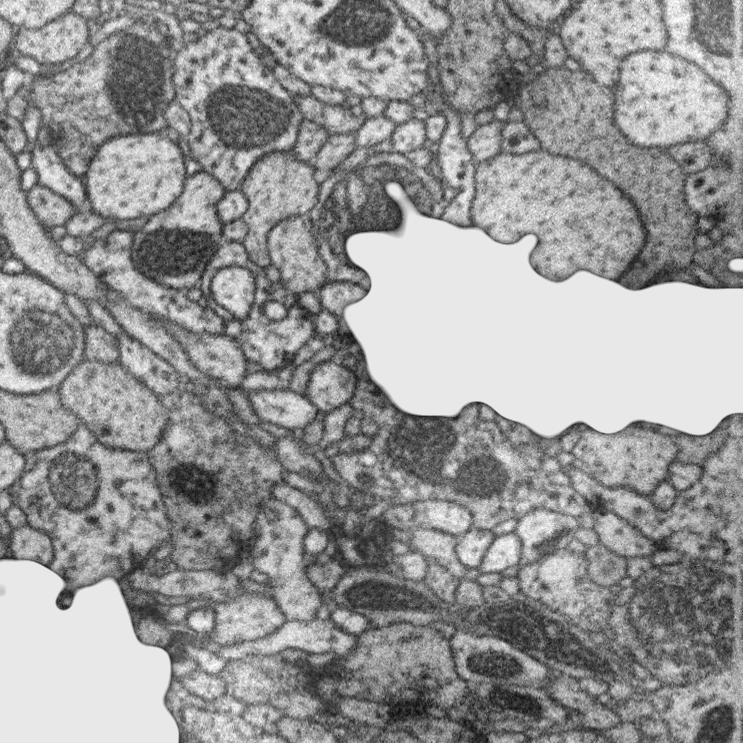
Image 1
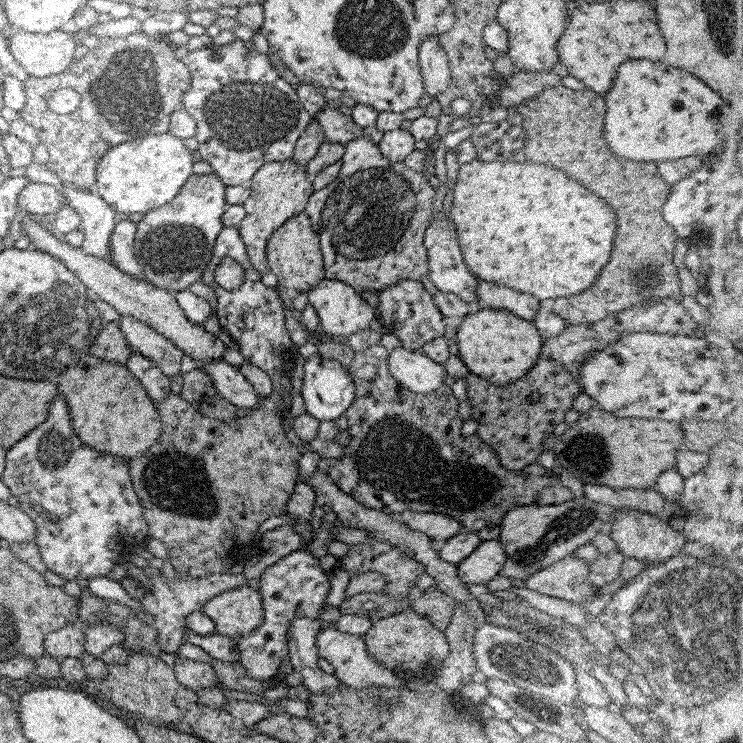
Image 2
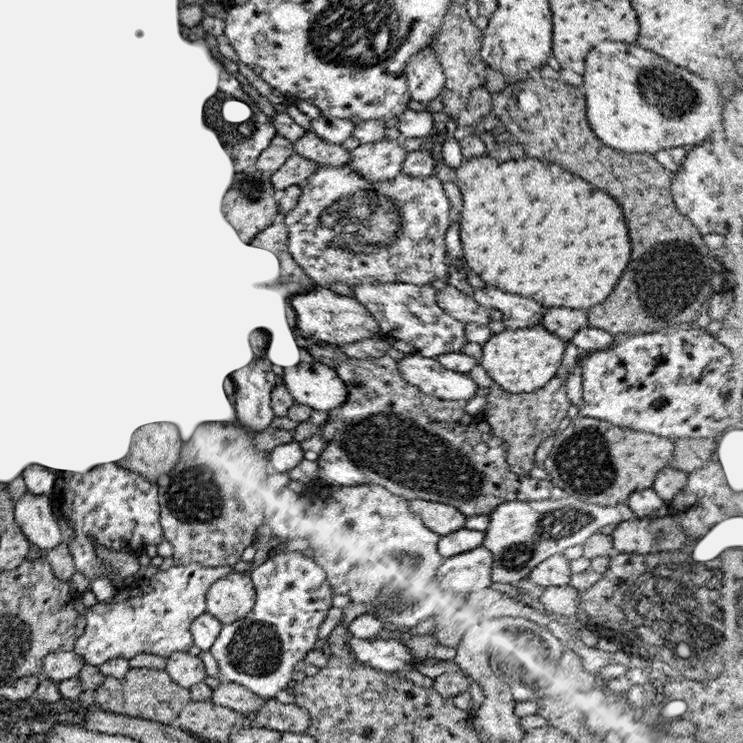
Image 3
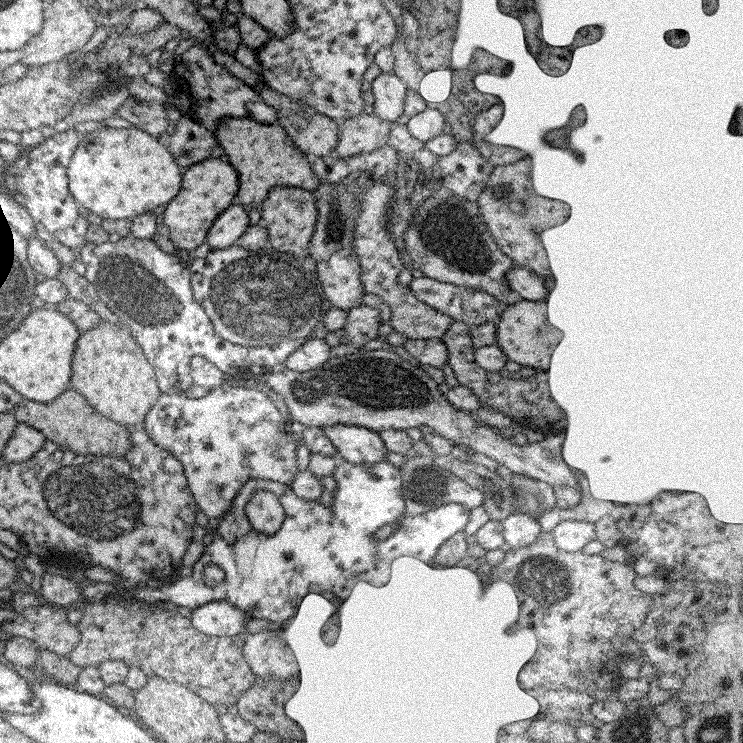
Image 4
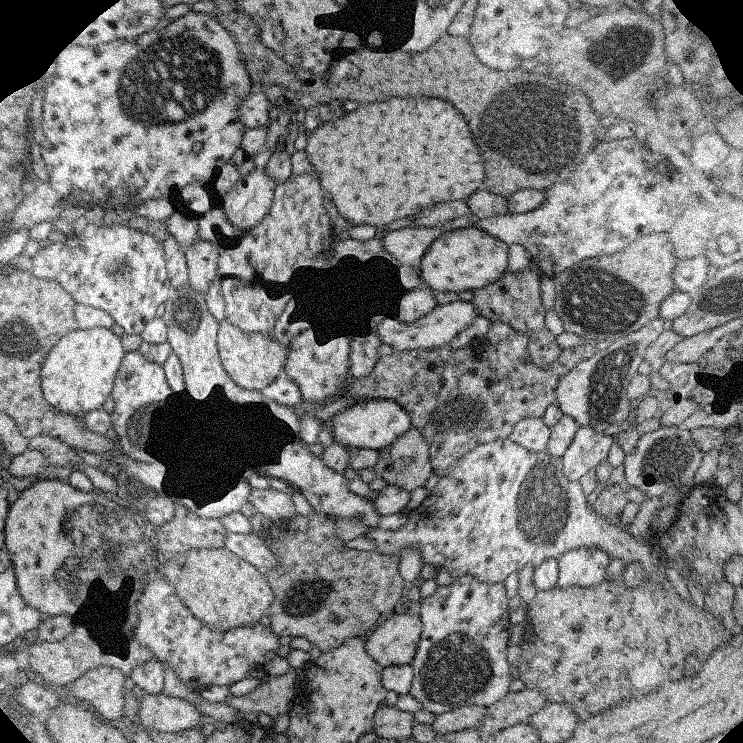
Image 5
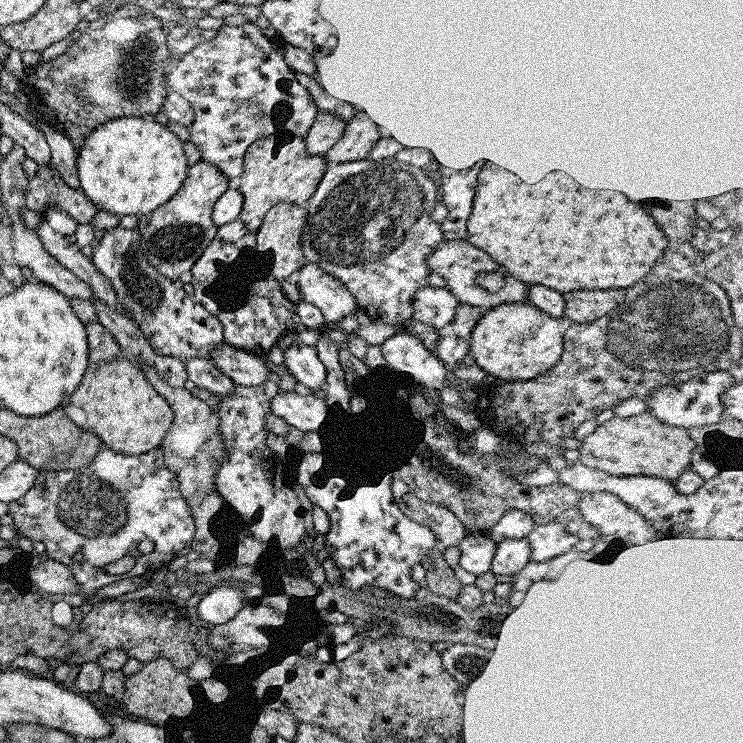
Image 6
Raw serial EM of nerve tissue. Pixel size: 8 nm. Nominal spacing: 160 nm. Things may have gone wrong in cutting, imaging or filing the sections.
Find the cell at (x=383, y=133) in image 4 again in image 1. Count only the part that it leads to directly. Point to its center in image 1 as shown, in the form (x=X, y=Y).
(x=337, y=148)

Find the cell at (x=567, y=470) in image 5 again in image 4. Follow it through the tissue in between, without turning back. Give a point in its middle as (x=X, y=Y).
(x=519, y=530)

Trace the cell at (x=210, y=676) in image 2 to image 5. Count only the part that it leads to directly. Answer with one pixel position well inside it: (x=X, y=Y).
(x=389, y=722)

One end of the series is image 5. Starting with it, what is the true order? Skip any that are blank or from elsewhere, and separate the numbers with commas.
5, 3, 2, 1, 6, 4

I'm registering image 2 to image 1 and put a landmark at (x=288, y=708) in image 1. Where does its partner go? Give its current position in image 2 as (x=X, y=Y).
(x=281, y=709)

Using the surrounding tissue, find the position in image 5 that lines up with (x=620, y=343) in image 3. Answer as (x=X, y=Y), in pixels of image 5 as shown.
(x=534, y=193)

